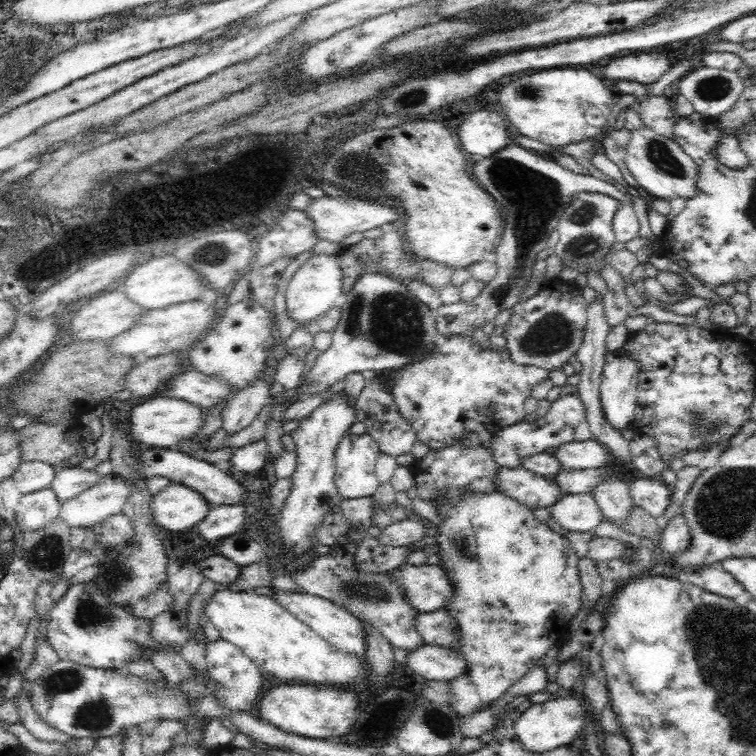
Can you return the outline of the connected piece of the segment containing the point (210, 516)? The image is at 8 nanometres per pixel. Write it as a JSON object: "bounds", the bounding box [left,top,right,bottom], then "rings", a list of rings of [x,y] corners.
{"bounds":[197,500,245,542],"rings":[[[242,500],[238,504],[220,504],[217,508],[210,508],[197,524],[200,534],[208,541],[217,542],[232,534],[244,532],[245,507],[245,500]]]}

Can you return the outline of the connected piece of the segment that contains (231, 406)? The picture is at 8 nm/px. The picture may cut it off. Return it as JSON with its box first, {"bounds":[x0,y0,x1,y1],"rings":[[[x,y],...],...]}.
{"bounds":[222,377,272,436],"rings":[[[260,377],[254,386],[238,391],[222,410],[222,431],[232,436],[251,426],[261,414],[262,408],[272,402],[272,397],[268,393],[270,389]]]}

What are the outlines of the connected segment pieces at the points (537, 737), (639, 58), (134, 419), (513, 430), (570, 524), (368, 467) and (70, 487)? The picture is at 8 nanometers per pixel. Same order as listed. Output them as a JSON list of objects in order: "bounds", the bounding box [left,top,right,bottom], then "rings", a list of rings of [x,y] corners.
[{"bounds":[514,695,588,753],"rings":[[[555,695],[548,701],[523,707],[519,717],[514,721],[514,732],[526,751],[532,753],[551,751],[570,745],[577,738],[582,724],[588,720],[586,713],[586,705],[577,696],[561,698]]]},{"bounds":[602,52,670,91],"rings":[[[640,52],[640,54],[612,60],[606,66],[602,79],[615,91],[616,81],[650,84],[650,82],[656,82],[668,69],[670,69],[670,62],[666,56],[652,54],[652,52]]]},{"bounds":[129,398,203,448],"rings":[[[152,398],[142,402],[130,410],[129,438],[138,447],[174,448],[176,442],[182,438],[190,438],[198,434],[203,426],[202,410],[194,404],[176,398]]]},{"bounds":[490,384,593,468],"rings":[[[565,384],[561,387],[559,395],[544,418],[537,418],[532,424],[524,421],[518,422],[501,428],[493,434],[490,453],[492,453],[492,459],[496,465],[518,468],[520,467],[520,460],[526,456],[550,452],[552,448],[556,448],[558,444],[564,444],[564,442],[584,441],[593,438],[586,417],[586,407],[582,403],[578,386]]]},{"bounds":[548,494,602,532],"rings":[[[562,494],[558,502],[554,502],[552,506],[548,506],[549,516],[560,524],[562,528],[566,528],[569,532],[589,532],[592,528],[598,526],[602,522],[602,513],[594,497],[589,494]]]},{"bounds":[334,430,381,499],"rings":[[[346,430],[334,450],[334,481],[337,492],[342,499],[372,497],[378,486],[375,476],[375,462],[381,453],[379,444],[365,431],[362,434],[354,434]]]},{"bounds":[50,466,101,504],"rings":[[[76,466],[57,468],[54,475],[50,488],[60,504],[79,496],[101,480],[101,476],[95,471],[80,469]]]}]

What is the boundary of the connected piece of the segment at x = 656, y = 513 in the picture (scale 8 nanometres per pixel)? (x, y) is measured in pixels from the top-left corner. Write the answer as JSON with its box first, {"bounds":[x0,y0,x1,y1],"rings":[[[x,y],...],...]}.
{"bounds":[628,478,672,520],"rings":[[[636,478],[628,483],[628,487],[632,504],[644,509],[657,520],[670,504],[672,490],[653,478]]]}

